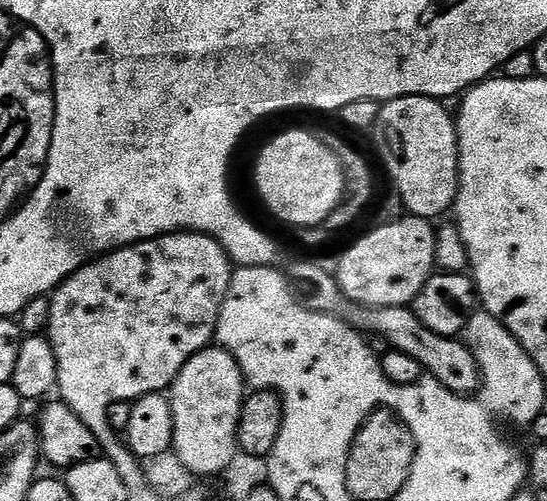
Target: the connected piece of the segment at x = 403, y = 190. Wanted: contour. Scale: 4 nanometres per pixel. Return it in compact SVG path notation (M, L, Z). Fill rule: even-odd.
M398 97L396 101L386 102L379 110L375 121L373 136L383 148L383 161L387 164L387 173L403 200L403 205L412 217L436 219L450 210L459 193L459 140L455 130L455 117L447 114L442 100L434 97Z

